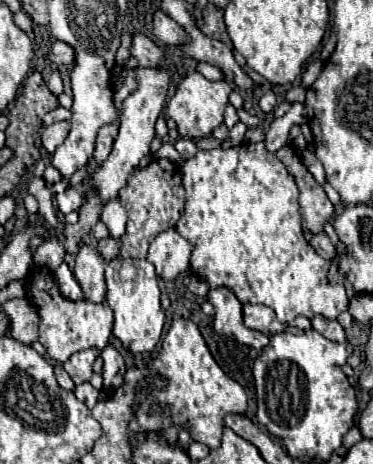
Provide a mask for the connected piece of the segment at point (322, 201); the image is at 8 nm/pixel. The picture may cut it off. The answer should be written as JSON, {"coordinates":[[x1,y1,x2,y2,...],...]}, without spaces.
{"coordinates":[[291,146,281,148,275,154,289,170,289,174,295,178,297,188,299,188,299,206,301,206,301,218,303,218,303,228,309,232,321,232,323,222,327,222,333,216,333,204,329,202,325,190,317,180,311,176,311,172,301,164,299,156]]}

